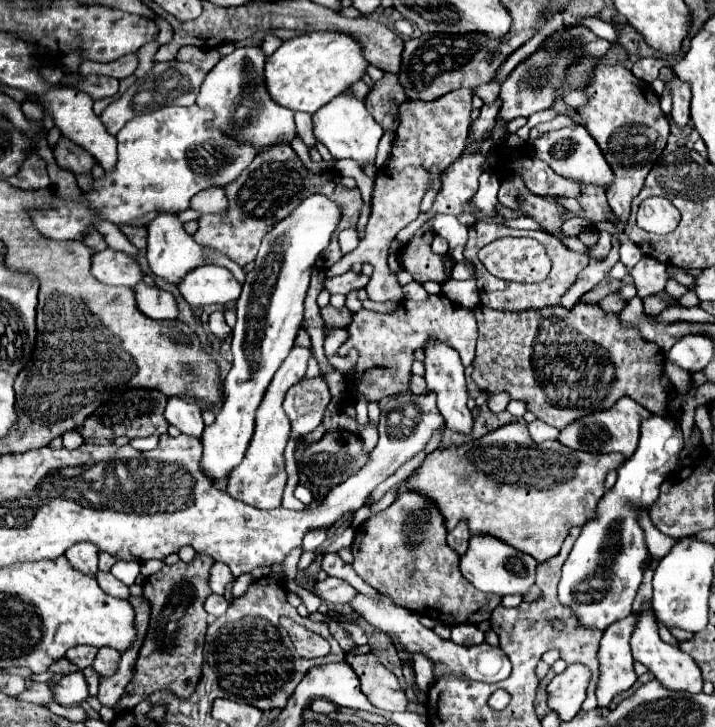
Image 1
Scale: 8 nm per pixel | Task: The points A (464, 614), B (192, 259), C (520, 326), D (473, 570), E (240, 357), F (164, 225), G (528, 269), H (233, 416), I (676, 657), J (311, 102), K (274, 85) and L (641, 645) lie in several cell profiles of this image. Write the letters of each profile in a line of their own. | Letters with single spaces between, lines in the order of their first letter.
A
B F
C
D
E H
G
I L
J K

